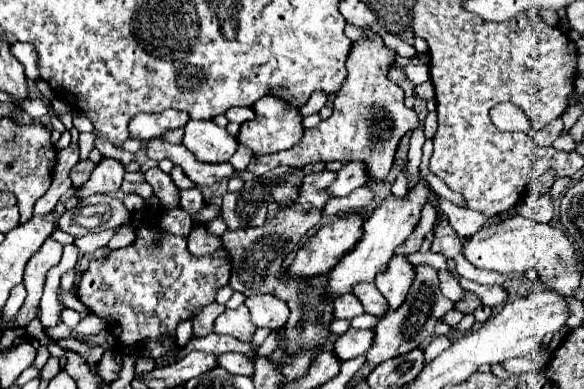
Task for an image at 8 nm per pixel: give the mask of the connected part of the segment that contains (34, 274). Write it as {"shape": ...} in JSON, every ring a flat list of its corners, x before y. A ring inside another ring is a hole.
{"shape":[[45,241,41,249,29,259,25,267,25,289,27,289,27,299,21,307,23,315,35,315,39,307,39,299,45,287,45,277,51,267,55,267,61,261,63,255,63,245,57,241]]}

